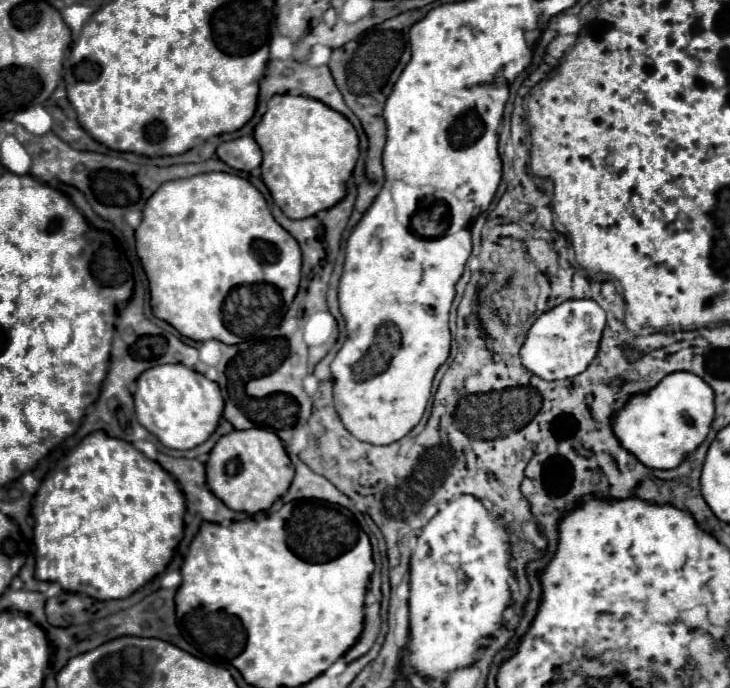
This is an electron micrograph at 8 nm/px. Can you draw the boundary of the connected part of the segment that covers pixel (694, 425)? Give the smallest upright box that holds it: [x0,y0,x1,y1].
[612,371,714,469]

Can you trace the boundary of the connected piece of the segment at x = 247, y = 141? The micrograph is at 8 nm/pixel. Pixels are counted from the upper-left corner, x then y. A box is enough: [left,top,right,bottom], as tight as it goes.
[216,135,262,173]

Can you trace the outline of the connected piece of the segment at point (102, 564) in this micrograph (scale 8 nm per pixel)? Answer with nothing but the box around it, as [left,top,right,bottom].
[32,431,184,601]

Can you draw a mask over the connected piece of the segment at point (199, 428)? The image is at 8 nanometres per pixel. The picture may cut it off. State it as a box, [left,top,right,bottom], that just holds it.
[134,364,224,449]

